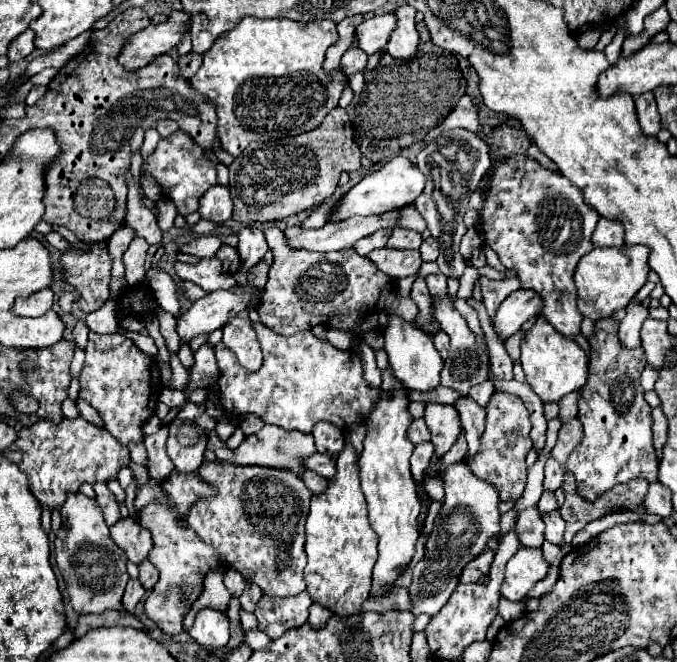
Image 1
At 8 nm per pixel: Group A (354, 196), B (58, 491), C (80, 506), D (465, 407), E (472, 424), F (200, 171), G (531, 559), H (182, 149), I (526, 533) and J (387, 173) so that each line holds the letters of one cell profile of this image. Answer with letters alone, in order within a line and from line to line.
A J
B
C
D E
F H
G
I

